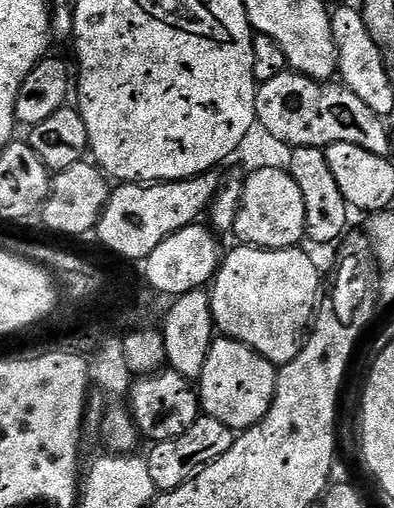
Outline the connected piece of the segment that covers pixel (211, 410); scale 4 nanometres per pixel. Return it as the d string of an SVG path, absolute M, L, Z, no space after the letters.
M216 337L198 380L198 398L204 415L222 421L239 433L253 427L270 409L276 395L277 368L252 347L236 339Z

